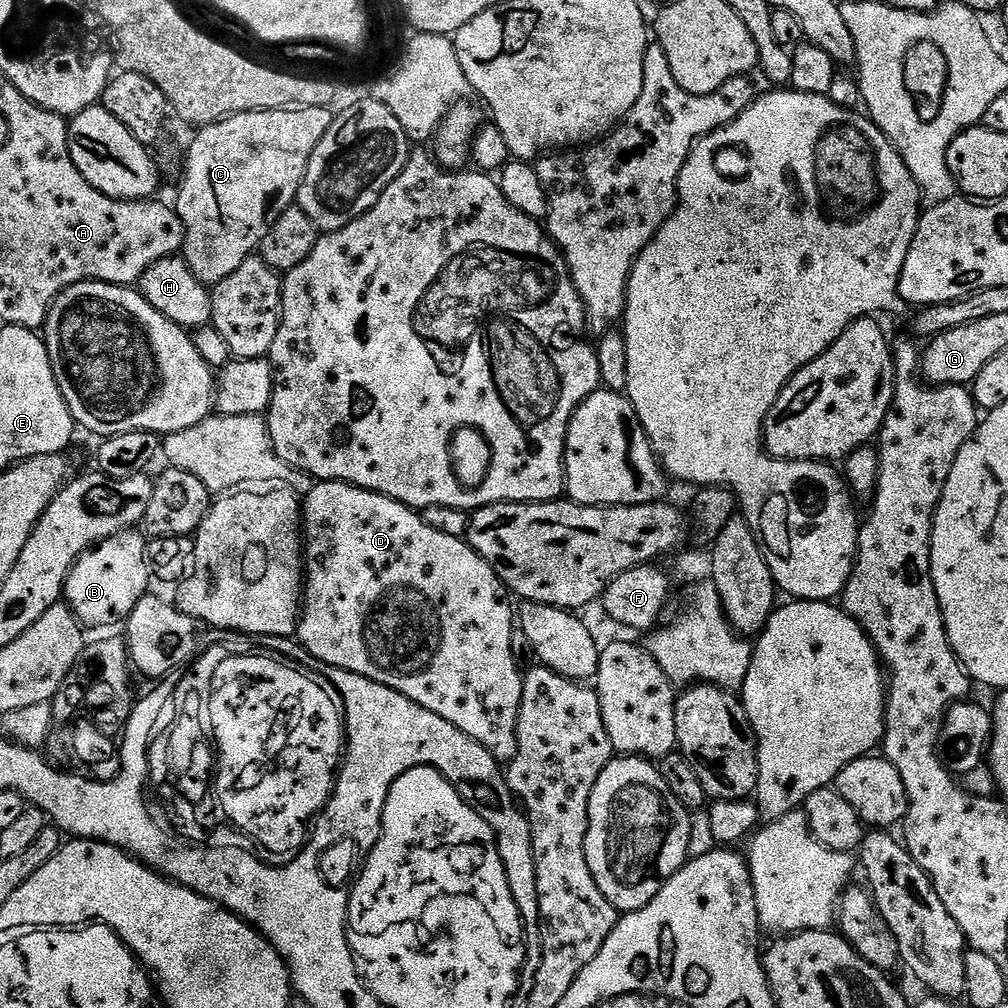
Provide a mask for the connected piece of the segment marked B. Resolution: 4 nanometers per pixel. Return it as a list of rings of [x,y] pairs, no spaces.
[[[136,530],[119,532],[114,534],[114,538],[106,538],[78,557],[64,584],[63,599],[81,625],[89,629],[108,628],[119,620],[120,623],[127,621],[134,606],[149,595],[148,583],[153,583],[153,580],[152,570],[148,567],[145,537]]]

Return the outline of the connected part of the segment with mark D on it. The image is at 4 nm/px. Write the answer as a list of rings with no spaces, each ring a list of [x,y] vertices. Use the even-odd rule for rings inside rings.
[[[340,480],[319,481],[314,486],[314,490],[310,490],[310,494],[303,497],[302,532],[306,537],[302,544],[306,561],[306,579],[302,593],[298,639],[304,649],[314,654],[314,658],[330,666],[338,666],[342,670],[362,674],[362,678],[370,678],[382,686],[390,686],[398,690],[398,694],[418,702],[418,706],[458,726],[462,734],[474,738],[474,742],[482,745],[494,759],[500,761],[501,765],[511,764],[514,754],[518,754],[518,714],[522,706],[524,678],[521,669],[517,668],[514,662],[512,649],[514,600],[498,578],[496,571],[468,545],[467,539],[442,534],[442,530],[434,530],[434,526],[426,526],[423,515],[417,509],[407,508],[402,502],[389,496],[365,488],[356,488],[352,484],[343,484]]]

